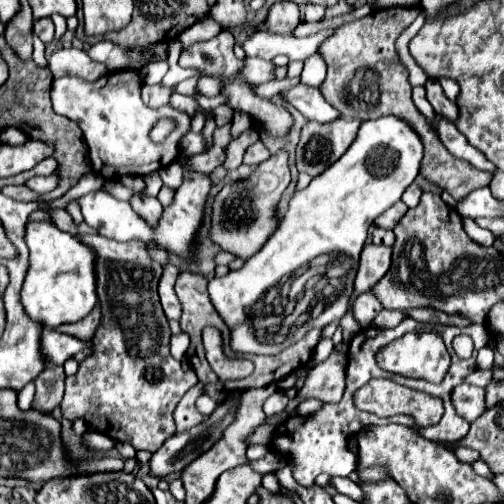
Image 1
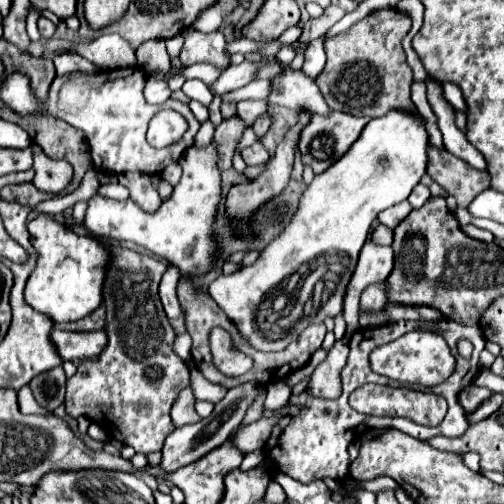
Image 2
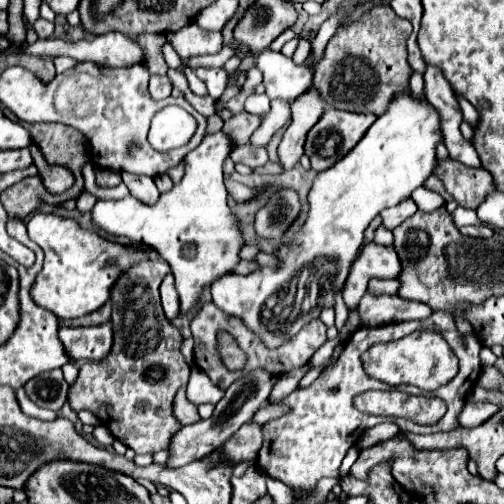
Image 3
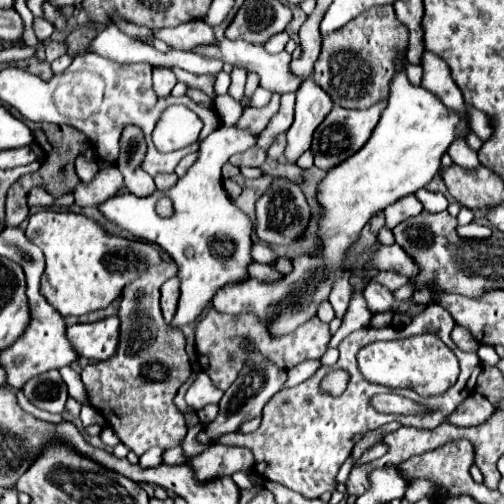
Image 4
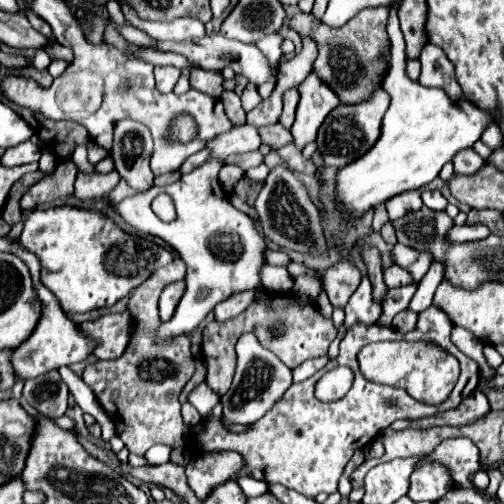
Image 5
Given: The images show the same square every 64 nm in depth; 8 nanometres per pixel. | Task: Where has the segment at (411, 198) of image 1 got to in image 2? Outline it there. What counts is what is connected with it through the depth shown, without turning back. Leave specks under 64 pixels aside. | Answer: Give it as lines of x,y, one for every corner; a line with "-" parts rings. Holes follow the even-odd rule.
418,184
414,190
412,190
412,194
408,196
408,202
414,206
414,208
422,208
428,200
432,198
432,194
430,194
430,190
426,188
426,186
422,186
422,184

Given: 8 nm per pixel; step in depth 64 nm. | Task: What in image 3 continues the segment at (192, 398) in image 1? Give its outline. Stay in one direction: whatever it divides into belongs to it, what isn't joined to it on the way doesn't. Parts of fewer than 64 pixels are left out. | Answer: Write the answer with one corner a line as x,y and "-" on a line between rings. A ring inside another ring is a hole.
182,386
174,398
174,416
182,422
182,424
194,424
196,420
200,420
198,410
192,402
186,400
186,386

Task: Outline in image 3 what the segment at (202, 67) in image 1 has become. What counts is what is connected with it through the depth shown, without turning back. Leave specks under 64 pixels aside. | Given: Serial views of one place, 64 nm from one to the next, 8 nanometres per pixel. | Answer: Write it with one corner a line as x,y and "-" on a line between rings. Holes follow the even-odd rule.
188,24
188,28
180,28
180,32
170,32
166,38
174,50
182,58
200,56
200,54
216,54
222,48
220,32
204,32
198,24

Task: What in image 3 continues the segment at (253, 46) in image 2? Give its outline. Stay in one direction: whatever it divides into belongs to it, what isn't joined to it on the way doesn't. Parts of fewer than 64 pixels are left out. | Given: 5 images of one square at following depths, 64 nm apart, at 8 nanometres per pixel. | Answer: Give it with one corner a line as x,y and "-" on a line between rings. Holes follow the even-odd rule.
224,46
220,54
214,54
214,56
196,56
196,58
192,58
192,60
180,58
180,62
182,62
184,66
188,66
190,70
196,70
196,68
222,68
224,62
226,62
230,56
232,56
232,50
230,50
228,46

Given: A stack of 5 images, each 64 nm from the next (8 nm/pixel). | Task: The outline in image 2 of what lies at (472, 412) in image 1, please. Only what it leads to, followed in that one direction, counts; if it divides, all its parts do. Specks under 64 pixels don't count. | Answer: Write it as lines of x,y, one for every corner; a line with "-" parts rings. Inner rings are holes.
468,386
468,388
460,394
460,404
462,404
462,408
464,408
466,412
472,412
472,410
476,410
476,408
482,404
484,398
488,398
488,396
492,396
492,394
494,394
494,392
488,390
488,388

